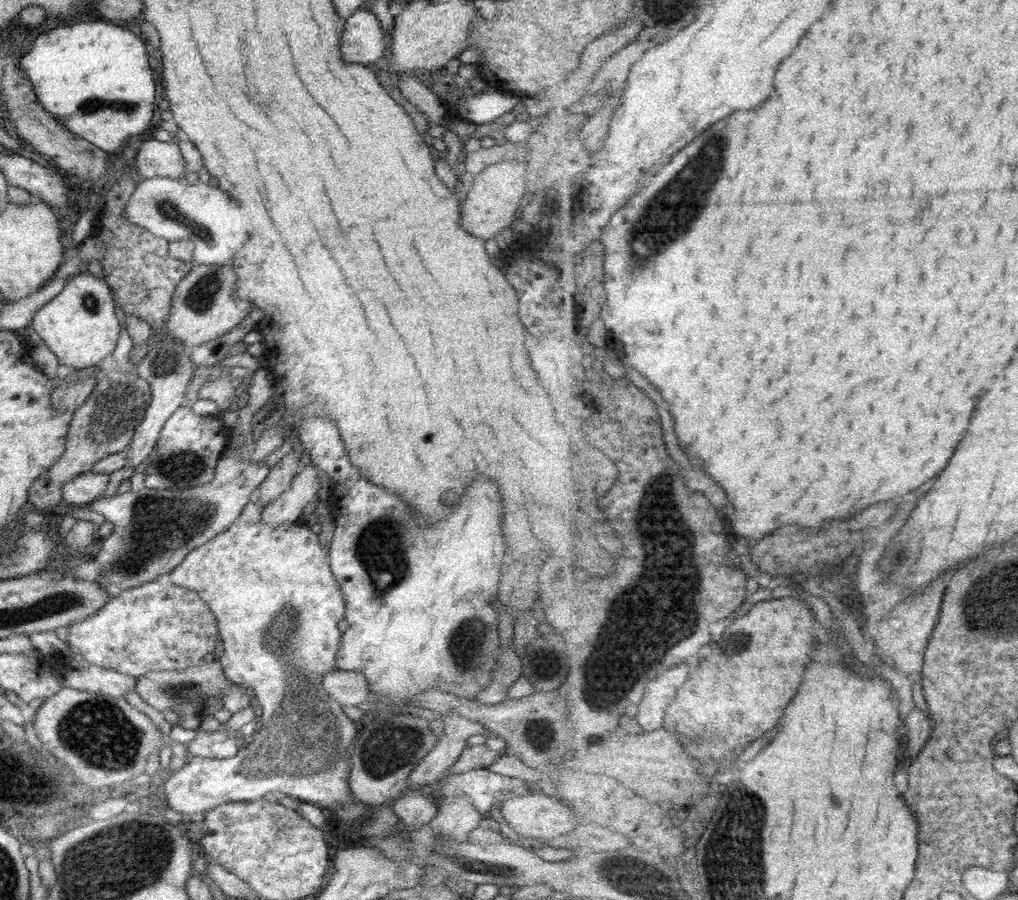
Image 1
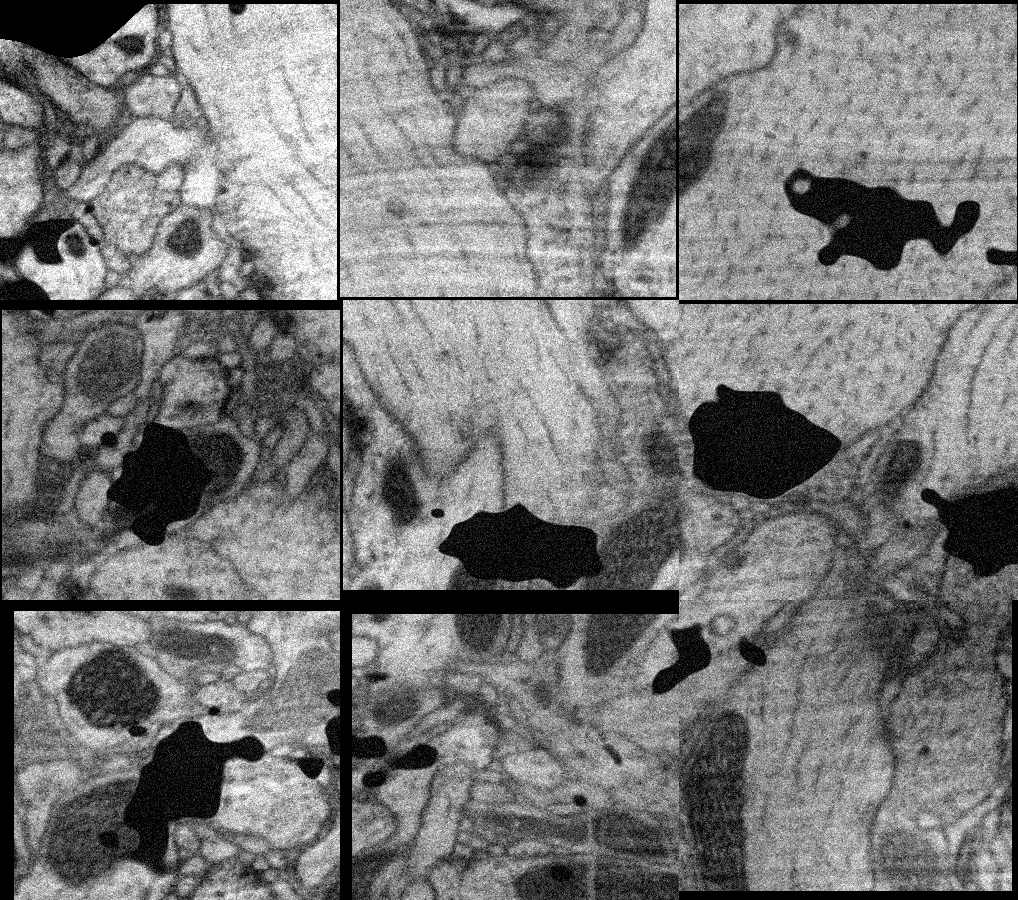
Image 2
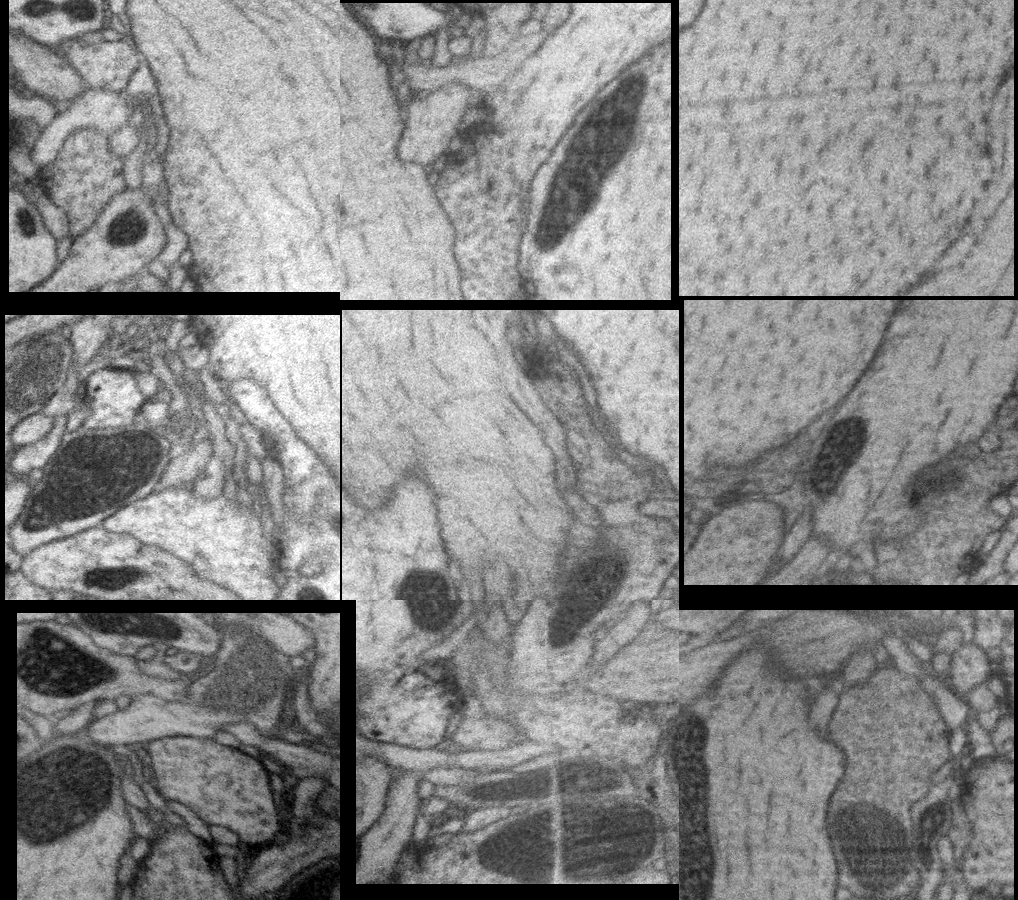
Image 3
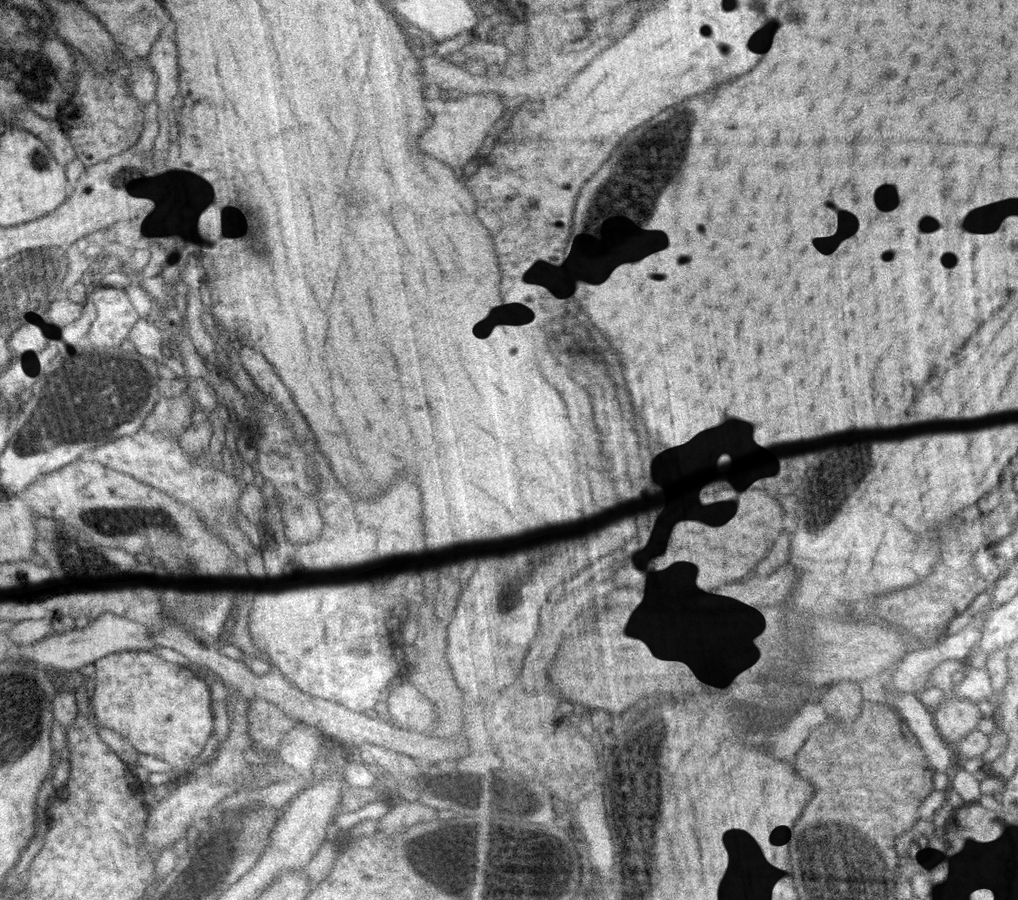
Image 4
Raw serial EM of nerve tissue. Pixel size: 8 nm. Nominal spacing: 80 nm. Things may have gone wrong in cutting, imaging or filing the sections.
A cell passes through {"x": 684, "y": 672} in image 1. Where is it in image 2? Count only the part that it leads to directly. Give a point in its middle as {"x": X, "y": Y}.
{"x": 661, "y": 660}

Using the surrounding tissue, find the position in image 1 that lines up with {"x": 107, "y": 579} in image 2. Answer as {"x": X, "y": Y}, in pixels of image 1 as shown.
{"x": 90, "y": 634}

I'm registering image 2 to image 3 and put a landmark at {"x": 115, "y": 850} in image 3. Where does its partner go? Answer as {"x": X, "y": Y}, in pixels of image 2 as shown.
{"x": 156, "y": 891}

